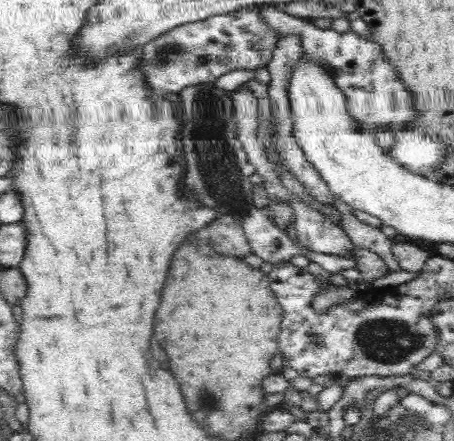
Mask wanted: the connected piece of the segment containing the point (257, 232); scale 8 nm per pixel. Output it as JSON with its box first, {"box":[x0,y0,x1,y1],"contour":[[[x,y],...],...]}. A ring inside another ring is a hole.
{"box":[180,82,358,274],"contour":[[[214,82],[200,83],[194,87],[186,87],[180,91],[182,103],[182,143],[184,143],[184,186],[189,189],[190,196],[194,196],[196,203],[202,207],[216,207],[220,214],[229,214],[237,220],[245,231],[251,252],[256,254],[264,263],[274,265],[278,262],[288,262],[291,257],[298,254],[308,256],[310,261],[318,263],[326,271],[338,274],[341,269],[358,271],[355,259],[344,259],[335,255],[312,253],[301,245],[298,250],[293,239],[286,231],[274,226],[270,218],[264,215],[252,204],[251,176],[255,173],[254,167],[249,163],[244,153],[242,143],[237,137],[237,122],[233,117],[233,102],[229,93],[214,88]],[[240,183],[248,183],[248,189]]]}

